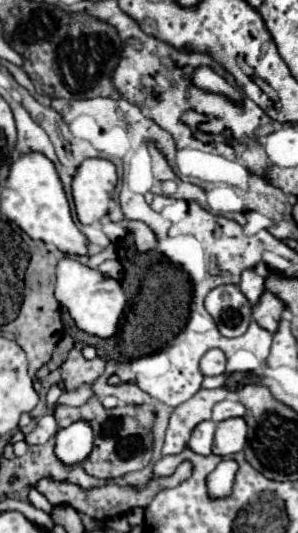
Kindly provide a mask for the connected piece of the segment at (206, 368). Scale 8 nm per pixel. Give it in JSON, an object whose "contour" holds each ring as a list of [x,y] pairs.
{"contour":[[[217,348],[209,350],[203,358],[201,358],[201,374],[203,376],[219,376],[225,372],[225,354]]]}

